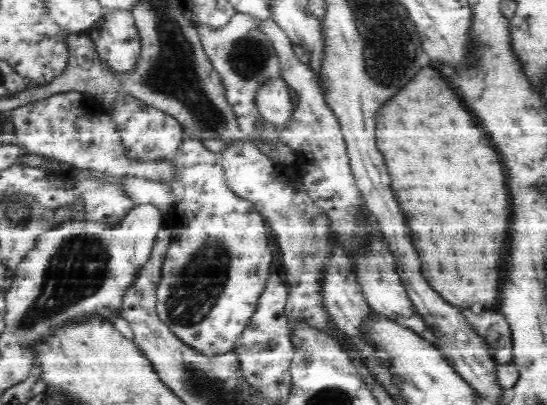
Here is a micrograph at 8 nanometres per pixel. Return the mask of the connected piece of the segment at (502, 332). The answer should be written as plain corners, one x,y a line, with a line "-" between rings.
463,312
470,319
472,327
488,339
491,349
495,351
495,357
499,364
513,362
513,335
510,323
506,315
498,312
484,312
480,316
472,316
470,312

